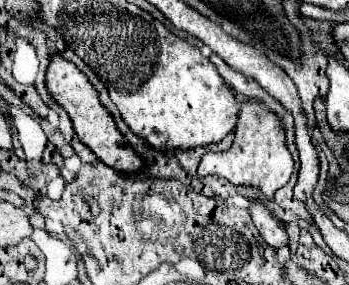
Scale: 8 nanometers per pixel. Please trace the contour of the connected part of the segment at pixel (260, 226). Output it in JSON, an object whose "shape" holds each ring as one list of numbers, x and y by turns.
{"shape":[[257,198,251,200,249,212,251,212,251,218,253,218,253,222,255,222,259,234,263,236,263,240,265,240,269,246,281,248,281,246,287,244,287,234,285,234,283,222,275,220,261,200,257,200]]}

